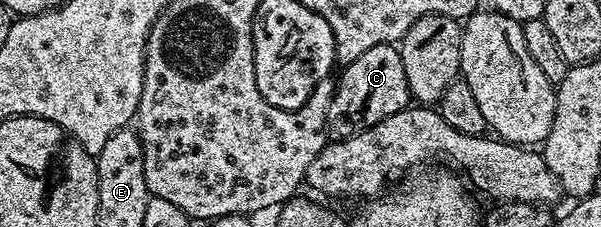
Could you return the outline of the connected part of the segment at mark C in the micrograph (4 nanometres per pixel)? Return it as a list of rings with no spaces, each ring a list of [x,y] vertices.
[[[396,44],[371,47],[371,51],[363,51],[363,55],[359,55],[359,59],[355,59],[340,71],[342,72],[341,78],[336,78],[333,102],[327,111],[327,119],[325,120],[329,141],[347,139],[352,133],[370,129],[375,123],[410,108],[411,98],[409,96],[409,84],[407,83],[407,71],[403,71],[401,51]]]

